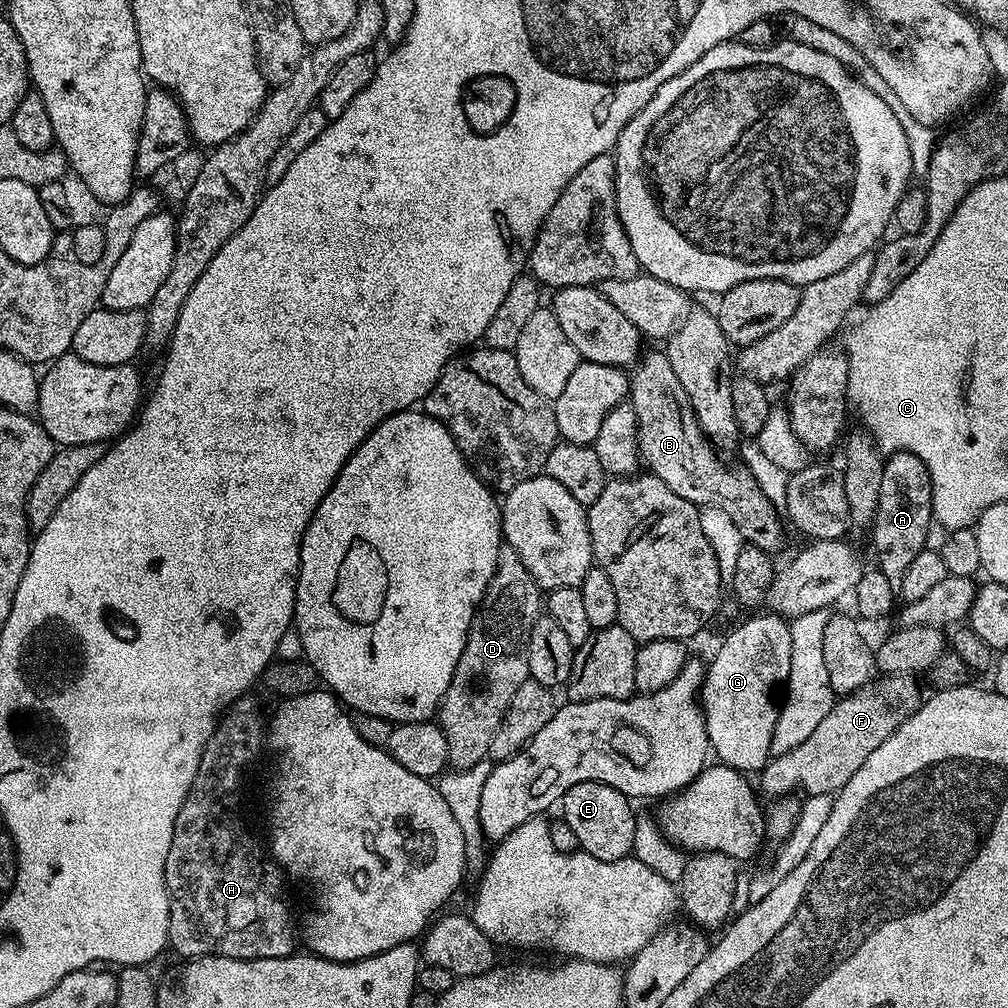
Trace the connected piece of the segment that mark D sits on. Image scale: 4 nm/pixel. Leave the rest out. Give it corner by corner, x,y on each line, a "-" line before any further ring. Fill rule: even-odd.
501,547
498,566
472,619
466,646
458,658
452,684
438,709
438,723
448,742
448,763
453,769
469,768
488,755
490,738
502,722
518,686
530,679
528,647
530,630
542,615
542,589
522,566
510,547

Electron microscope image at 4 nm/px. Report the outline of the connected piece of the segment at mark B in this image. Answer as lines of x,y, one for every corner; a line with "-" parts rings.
645,351
636,361
630,372
630,403
634,406
634,414
638,418
636,445
640,451
643,467
651,475
662,478
662,482
666,482
666,486
670,486
670,490
674,490
678,498
686,498
686,502
695,504
701,509
717,508
722,510
722,514
730,514
730,522
736,527
736,531
742,534
745,542
758,546
763,552
776,554
784,544
785,521
781,513
768,501
766,494
762,494
758,482
754,482
754,474
750,474
748,468
743,466
731,468
730,465
720,461
721,453
702,430
692,409
690,398
686,390
682,390
682,382
678,382
674,366
670,366
667,351

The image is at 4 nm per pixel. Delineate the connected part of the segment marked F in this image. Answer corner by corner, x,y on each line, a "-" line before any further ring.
881,675
865,688
839,697
830,714
822,718
822,723
810,738
806,738
806,742
802,742
802,746
794,746
794,750
769,759
768,765
758,773
759,791
763,795
765,792
768,798
796,794
799,788
808,796
831,797
839,792
854,774
858,774
862,762
866,762
866,758
870,758
870,754
874,754
874,750
878,750
878,746
882,746
902,722
906,722
906,718
920,709
922,695
916,682
916,676

